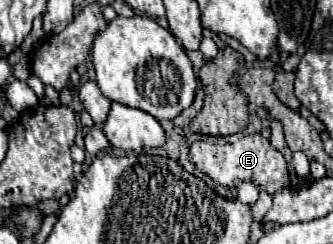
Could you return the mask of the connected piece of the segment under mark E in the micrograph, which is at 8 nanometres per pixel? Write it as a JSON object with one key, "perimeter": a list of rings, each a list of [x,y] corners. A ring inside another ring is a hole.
{"perimeter":[[[260,133],[244,135],[242,139],[238,139],[234,143],[222,143],[222,145],[194,141],[190,145],[190,161],[194,163],[194,167],[198,171],[202,171],[204,175],[208,175],[212,181],[216,181],[218,185],[222,185],[226,189],[236,189],[240,183],[248,181],[254,187],[266,191],[268,195],[274,195],[276,191],[290,185],[288,167],[286,167],[282,153],[276,151],[270,145],[270,141],[266,137],[262,137]]]}

